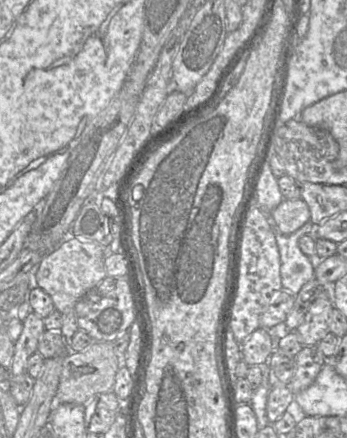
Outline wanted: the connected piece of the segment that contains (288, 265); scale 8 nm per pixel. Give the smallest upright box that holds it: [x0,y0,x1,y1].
[270,217,315,296]

